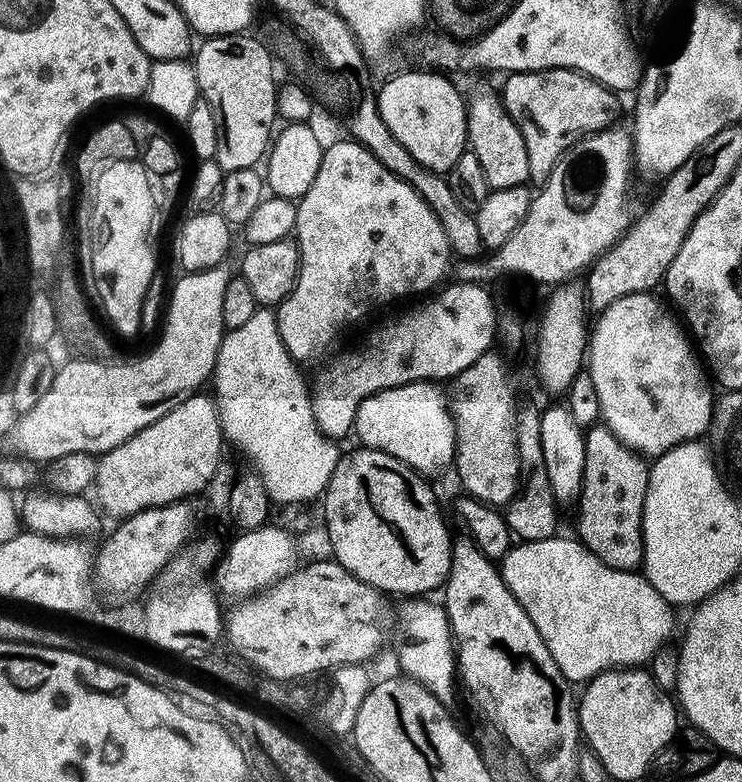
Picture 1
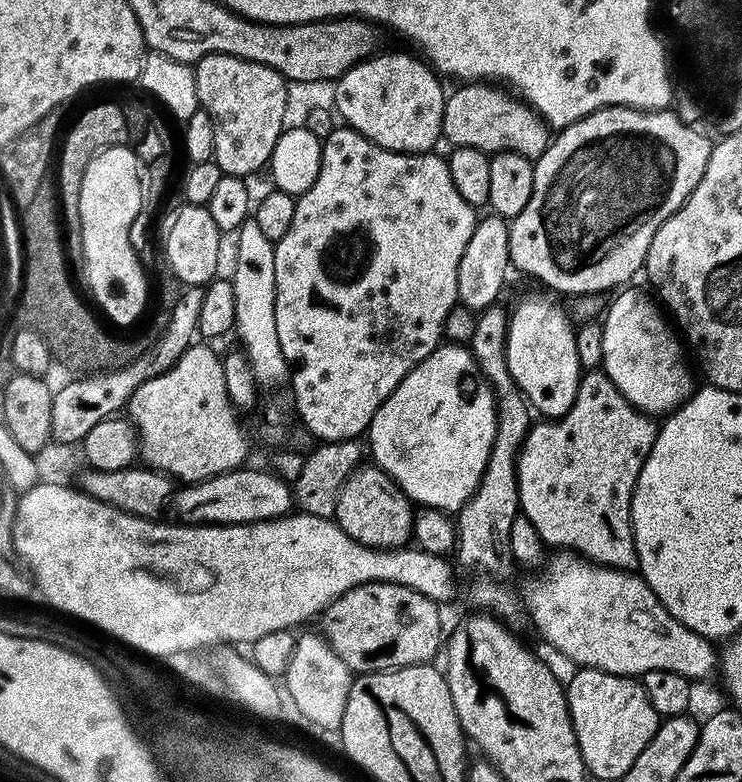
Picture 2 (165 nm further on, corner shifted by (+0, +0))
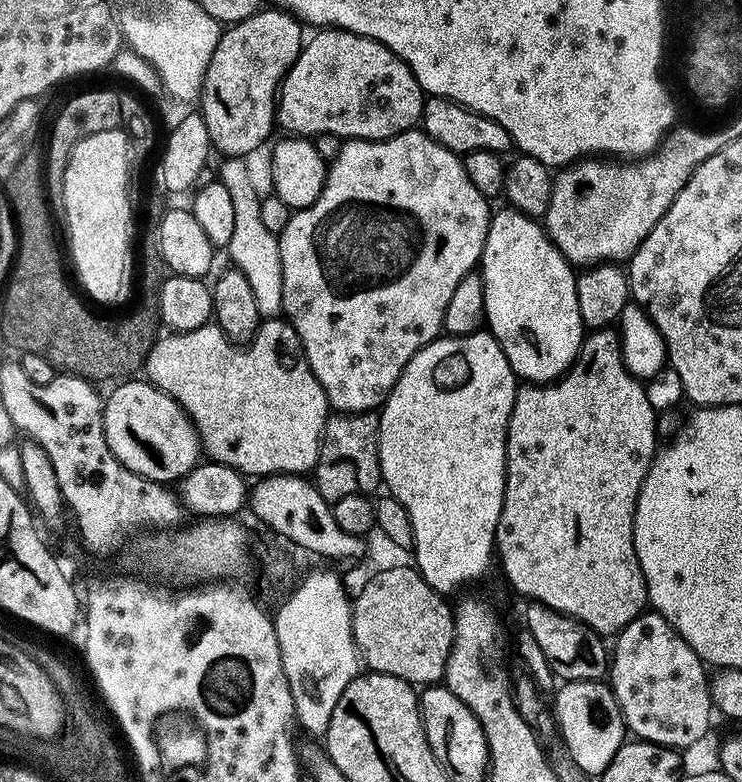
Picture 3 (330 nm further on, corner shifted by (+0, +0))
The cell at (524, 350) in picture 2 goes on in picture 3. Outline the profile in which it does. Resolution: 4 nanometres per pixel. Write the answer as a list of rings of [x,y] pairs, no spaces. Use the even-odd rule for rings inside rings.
[[[506,206],[504,208],[504,210],[498,213],[495,211],[489,219],[487,238],[483,246],[483,254],[480,257],[480,263],[478,265],[479,273],[483,278],[483,306],[485,323],[487,329],[492,333],[492,336],[499,342],[500,348],[506,354],[507,360],[510,362],[513,372],[515,372],[519,379],[537,384],[553,383],[571,368],[586,338],[586,329],[581,320],[581,315],[578,309],[578,296],[576,290],[577,275],[573,266],[567,261],[557,246],[553,244],[551,239],[549,239],[548,234],[545,231],[545,227],[537,219],[522,215],[521,212],[511,207]]]

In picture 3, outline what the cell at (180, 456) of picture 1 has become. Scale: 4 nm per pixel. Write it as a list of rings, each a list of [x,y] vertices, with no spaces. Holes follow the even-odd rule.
[[[265,319],[255,336],[243,346],[230,340],[215,322],[204,324],[198,330],[167,335],[156,340],[142,368],[148,371],[148,383],[178,402],[192,420],[209,461],[232,467],[248,478],[313,471],[330,409],[324,388],[318,378],[314,378],[302,342],[287,319]]]

